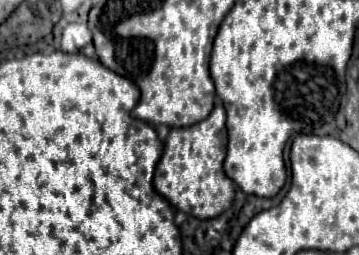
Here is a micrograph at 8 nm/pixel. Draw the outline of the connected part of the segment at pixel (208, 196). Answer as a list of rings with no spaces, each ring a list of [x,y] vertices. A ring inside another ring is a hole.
[[[219,104],[209,118],[199,122],[193,128],[177,130],[173,128],[165,140],[163,156],[155,168],[153,186],[155,190],[177,210],[183,210],[199,220],[215,218],[223,214],[231,204],[235,196],[233,182],[223,172],[223,160],[227,152],[227,132],[223,140],[225,130],[225,112]]]

